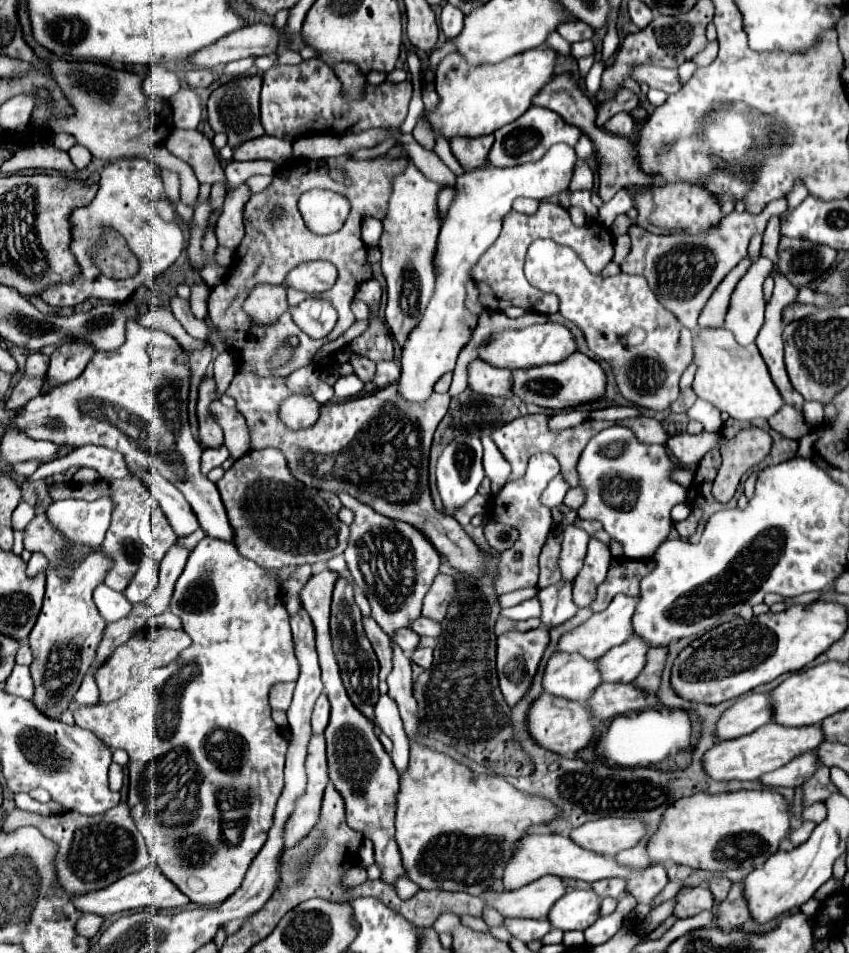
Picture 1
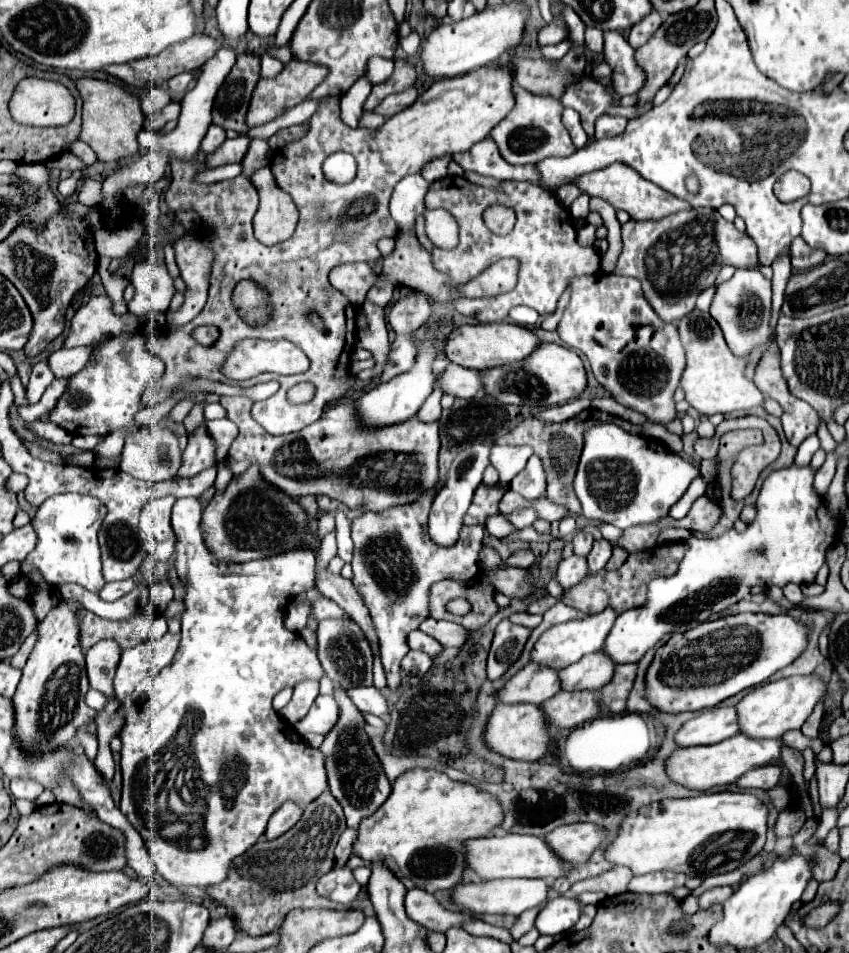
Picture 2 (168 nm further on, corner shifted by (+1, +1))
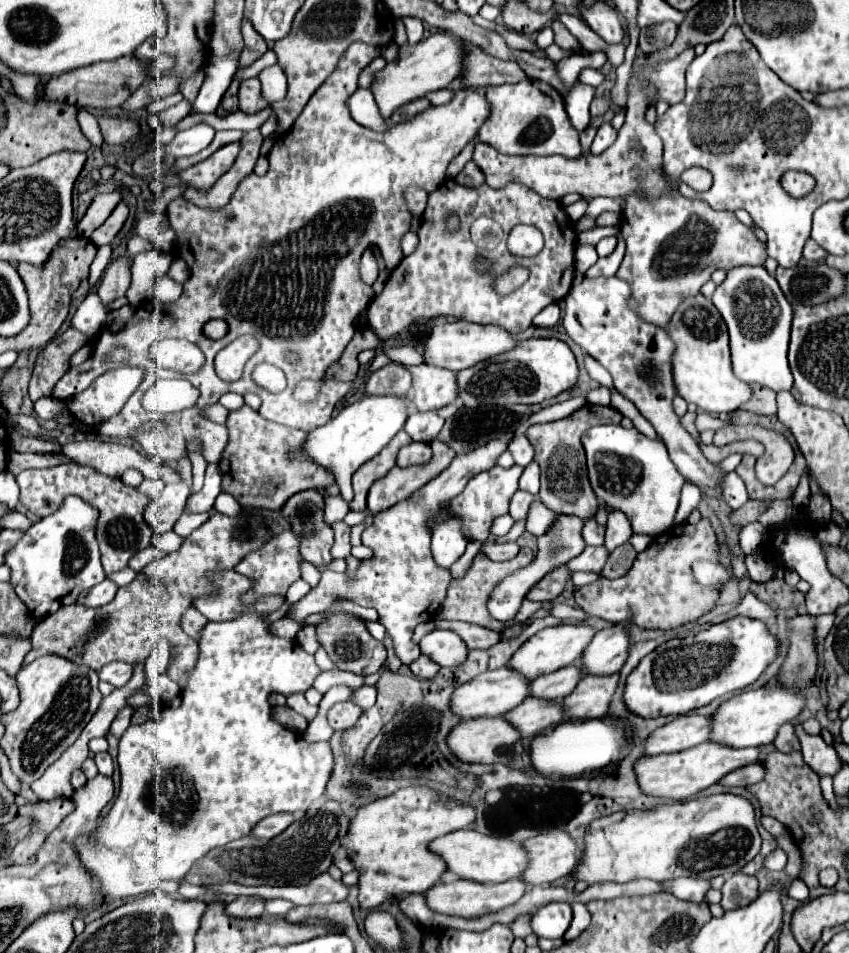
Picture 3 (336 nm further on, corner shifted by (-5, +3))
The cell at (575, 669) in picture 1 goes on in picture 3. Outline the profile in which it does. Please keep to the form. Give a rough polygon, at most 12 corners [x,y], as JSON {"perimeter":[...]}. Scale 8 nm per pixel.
{"perimeter":[[510,668],[458,686],[450,710],[460,720],[502,716],[528,696]]}

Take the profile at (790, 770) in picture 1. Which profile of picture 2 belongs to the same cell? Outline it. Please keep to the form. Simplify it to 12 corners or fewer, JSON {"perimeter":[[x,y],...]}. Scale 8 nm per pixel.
{"perimeter":[[784,768],[750,770],[736,784],[740,788],[770,790],[782,782]]}

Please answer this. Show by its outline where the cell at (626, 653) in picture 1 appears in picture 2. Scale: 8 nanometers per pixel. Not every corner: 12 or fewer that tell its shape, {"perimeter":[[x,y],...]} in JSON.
{"perimeter":[[594,652],[560,670],[564,690],[598,690],[616,662]]}

